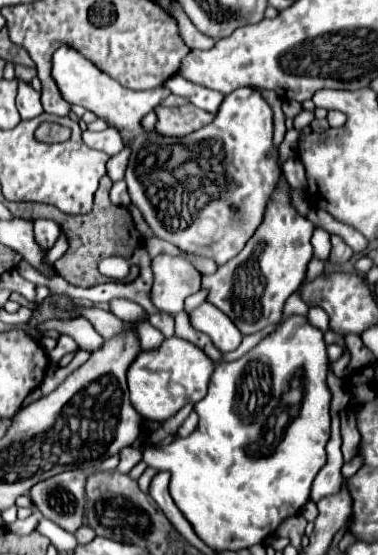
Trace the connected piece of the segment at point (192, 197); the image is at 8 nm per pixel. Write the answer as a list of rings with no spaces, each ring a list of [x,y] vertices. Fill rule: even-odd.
[[[59,47],[53,53],[51,77],[55,79],[61,97],[67,103],[83,105],[95,115],[109,119],[113,127],[119,129],[125,145],[131,145],[131,159],[125,173],[129,195],[159,239],[165,239],[179,249],[187,249],[189,253],[211,257],[217,265],[227,263],[245,247],[245,243],[259,227],[265,203],[269,201],[279,181],[279,165],[273,151],[273,111],[261,97],[259,89],[241,87],[229,93],[223,99],[215,121],[203,129],[185,137],[163,137],[155,131],[145,131],[141,127],[141,119],[147,115],[148,110],[153,110],[171,94],[165,85],[145,91],[125,89],[115,79],[99,71],[93,63],[89,63],[89,59],[85,59],[81,53],[73,51],[73,47]]]

